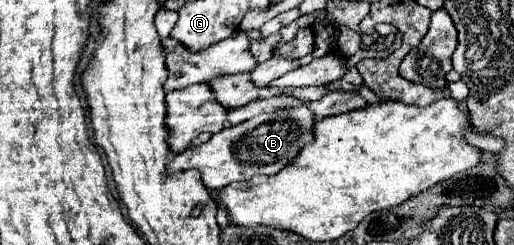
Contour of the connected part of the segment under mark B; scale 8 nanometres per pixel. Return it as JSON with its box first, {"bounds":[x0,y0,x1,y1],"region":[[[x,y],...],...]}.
{"bounds":[168,106,314,188],"region":[[[292,106],[292,108],[276,108],[272,112],[262,112],[242,124],[228,126],[206,144],[190,146],[184,152],[178,152],[168,162],[168,172],[190,170],[196,168],[202,174],[202,182],[206,188],[224,188],[230,182],[248,180],[256,174],[272,176],[280,172],[286,164],[294,162],[300,150],[314,142],[314,112],[308,106]]]}

